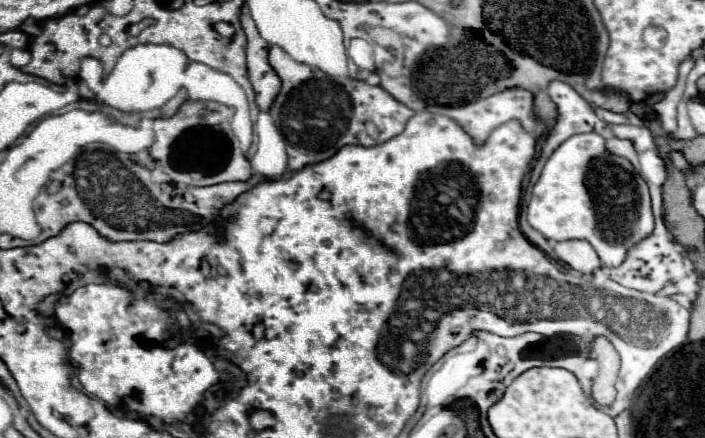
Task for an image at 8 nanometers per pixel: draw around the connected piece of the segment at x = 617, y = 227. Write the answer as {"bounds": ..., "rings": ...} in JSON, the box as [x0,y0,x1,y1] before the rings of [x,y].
{"bounds":[527,133,653,273],"rings":[[[597,133],[573,135],[553,151],[553,155],[547,159],[543,167],[539,181],[533,185],[531,201],[527,209],[527,221],[545,239],[563,241],[555,245],[555,255],[579,273],[593,273],[601,265],[619,267],[625,259],[627,249],[653,231],[653,213],[651,213],[651,199],[649,199],[647,183],[633,171],[627,159],[607,153],[605,139]]]}

